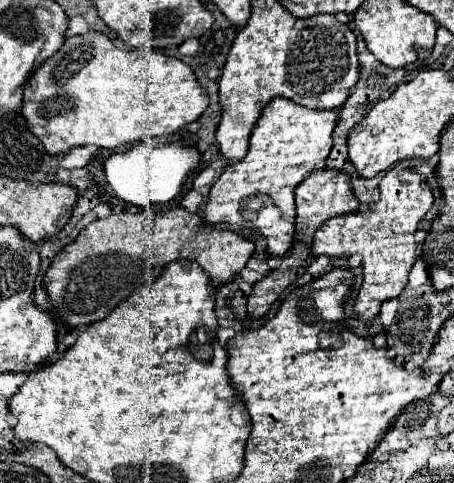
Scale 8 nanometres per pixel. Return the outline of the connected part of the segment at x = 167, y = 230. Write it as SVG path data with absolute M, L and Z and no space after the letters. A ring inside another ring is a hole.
M182 206L170 208L166 212L154 212L154 210L142 210L136 214L120 212L120 214L110 214L106 218L100 218L88 224L72 244L60 250L54 256L50 268L46 270L44 288L48 296L52 298L52 304L56 306L60 318L68 326L80 328L80 326L88 326L92 322L102 320L104 316L108 316L108 312L112 312L112 308L116 308L136 288L154 282L162 274L168 262L174 262L180 258L194 260L204 268L204 272L210 276L212 282L226 284L234 280L234 276L240 274L240 270L246 266L254 250L256 250L254 242L238 236L232 230L216 230L216 228L210 228L208 224L202 224L200 214L192 214Z

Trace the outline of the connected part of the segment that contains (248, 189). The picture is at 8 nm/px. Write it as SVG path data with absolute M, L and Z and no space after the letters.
M282 96L272 98L252 130L248 154L232 162L212 186L204 210L206 222L226 222L258 230L268 240L268 254L284 256L292 246L296 230L294 188L326 162L332 150L336 116L336 110L310 110Z

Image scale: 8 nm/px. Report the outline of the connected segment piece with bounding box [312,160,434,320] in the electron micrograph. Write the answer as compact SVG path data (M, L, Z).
M402 160L396 164L380 182L380 198L368 212L354 212L332 218L324 222L312 242L314 256L364 256L364 284L358 292L354 310L360 320L372 320L378 316L382 302L398 298L408 282L408 272L416 262L416 242L414 232L418 230L420 220L430 210L434 198L430 186L422 176L410 170L412 164Z

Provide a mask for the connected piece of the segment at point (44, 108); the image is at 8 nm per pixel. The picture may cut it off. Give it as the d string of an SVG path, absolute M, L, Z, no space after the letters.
M86 32L66 38L62 48L50 56L26 82L22 116L28 128L40 138L50 156L68 152L76 146L94 144L98 148L124 148L146 138L170 136L178 128L198 120L208 108L208 90L196 80L194 70L178 58L154 50L118 50L116 42L102 32Z

